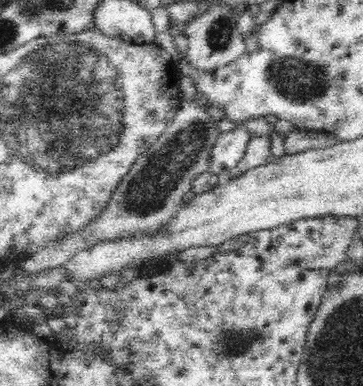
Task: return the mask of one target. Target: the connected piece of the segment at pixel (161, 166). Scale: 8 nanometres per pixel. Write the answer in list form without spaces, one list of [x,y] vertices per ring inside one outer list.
[[[183,100],[165,133],[146,153],[137,157],[131,170],[115,185],[105,209],[101,209],[101,213],[97,213],[83,229],[52,238],[45,245],[23,253],[16,267],[33,277],[45,269],[64,266],[77,252],[93,247],[97,241],[154,231],[167,225],[184,205],[183,195],[191,190],[193,179],[209,170],[211,149],[220,133],[217,124],[209,111],[201,110],[193,100]]]

